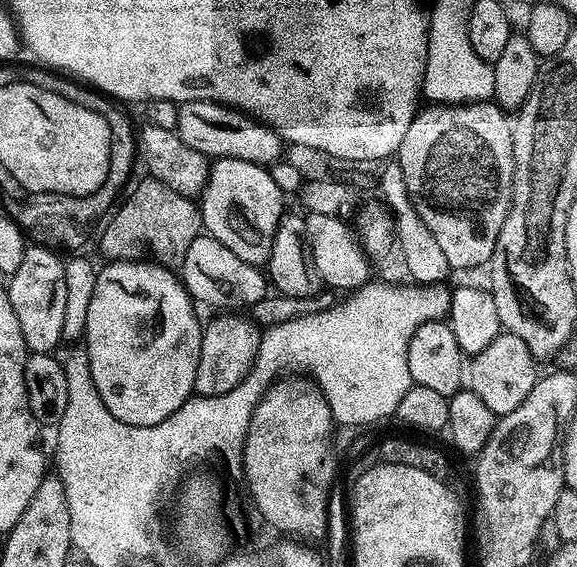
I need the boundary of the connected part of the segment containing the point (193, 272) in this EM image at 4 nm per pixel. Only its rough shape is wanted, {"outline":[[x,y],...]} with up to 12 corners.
{"outline":[[199,234],[179,276],[192,300],[233,313],[267,295],[262,268]]}

